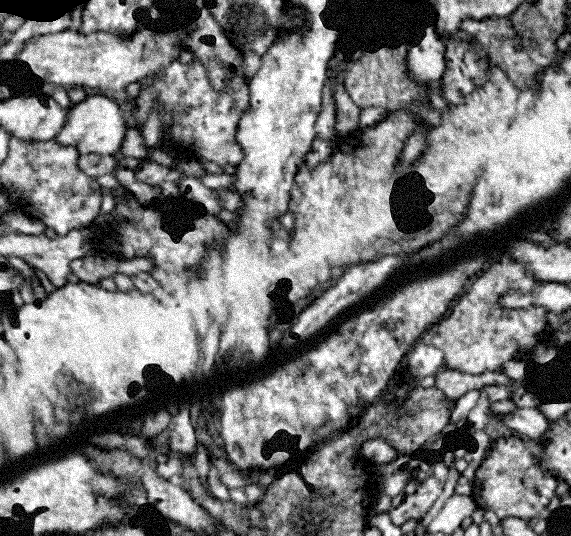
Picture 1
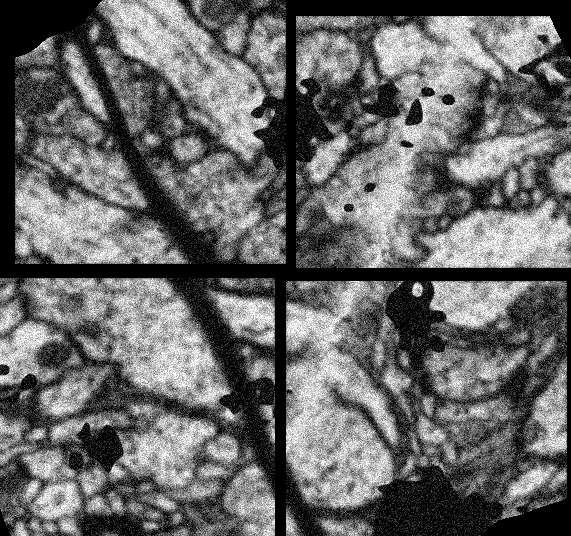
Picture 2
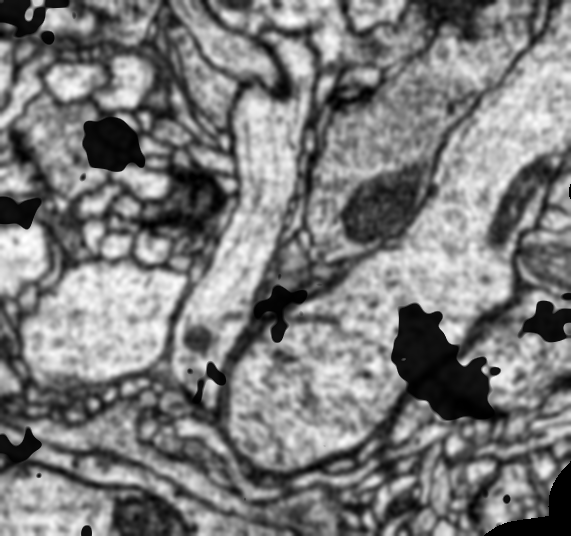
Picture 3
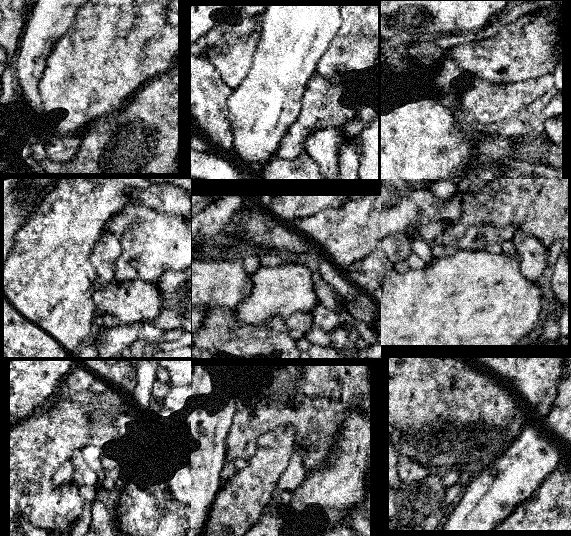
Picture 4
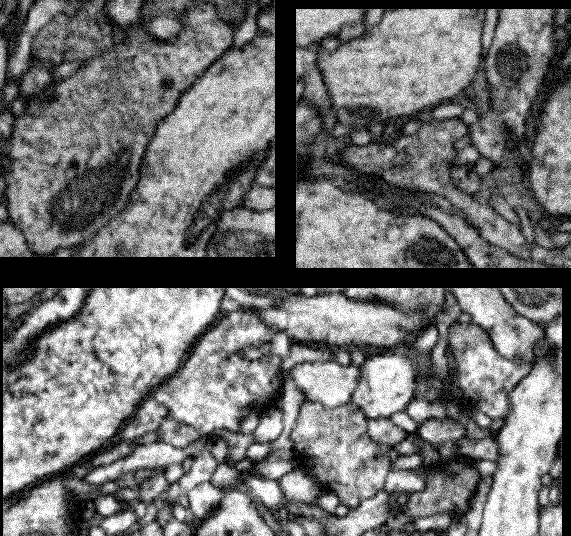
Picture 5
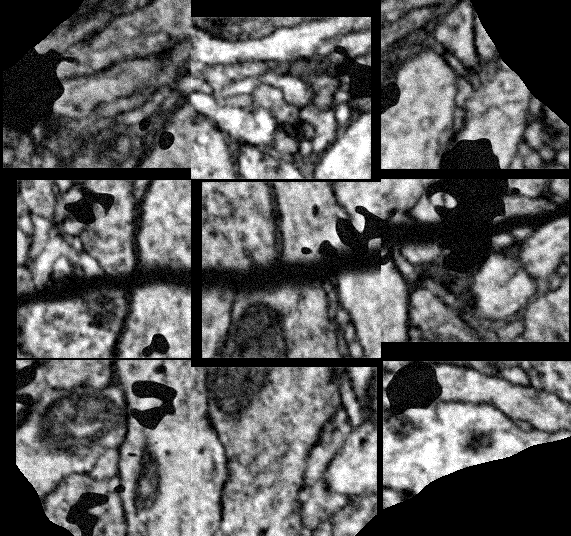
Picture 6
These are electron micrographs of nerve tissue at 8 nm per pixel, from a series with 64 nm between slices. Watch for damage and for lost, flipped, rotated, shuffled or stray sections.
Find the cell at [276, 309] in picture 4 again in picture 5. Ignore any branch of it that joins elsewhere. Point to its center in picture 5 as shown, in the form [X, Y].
[389, 383]

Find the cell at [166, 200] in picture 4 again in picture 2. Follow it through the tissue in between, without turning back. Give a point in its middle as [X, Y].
[11, 315]

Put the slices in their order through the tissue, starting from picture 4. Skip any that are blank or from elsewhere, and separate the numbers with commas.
4, 2, 1, 5, 3, 6

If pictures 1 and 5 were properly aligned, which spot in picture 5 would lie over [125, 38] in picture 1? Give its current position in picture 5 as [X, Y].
[402, 299]

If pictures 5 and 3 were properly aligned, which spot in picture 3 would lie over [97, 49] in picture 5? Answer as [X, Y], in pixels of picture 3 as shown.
[412, 55]

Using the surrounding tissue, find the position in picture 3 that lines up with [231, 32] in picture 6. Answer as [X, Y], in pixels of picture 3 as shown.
[169, 507]

